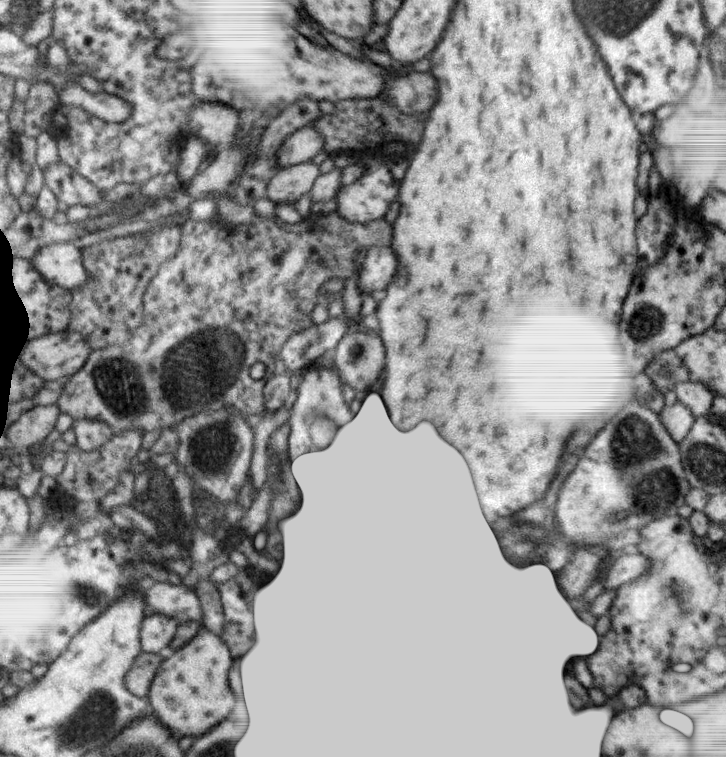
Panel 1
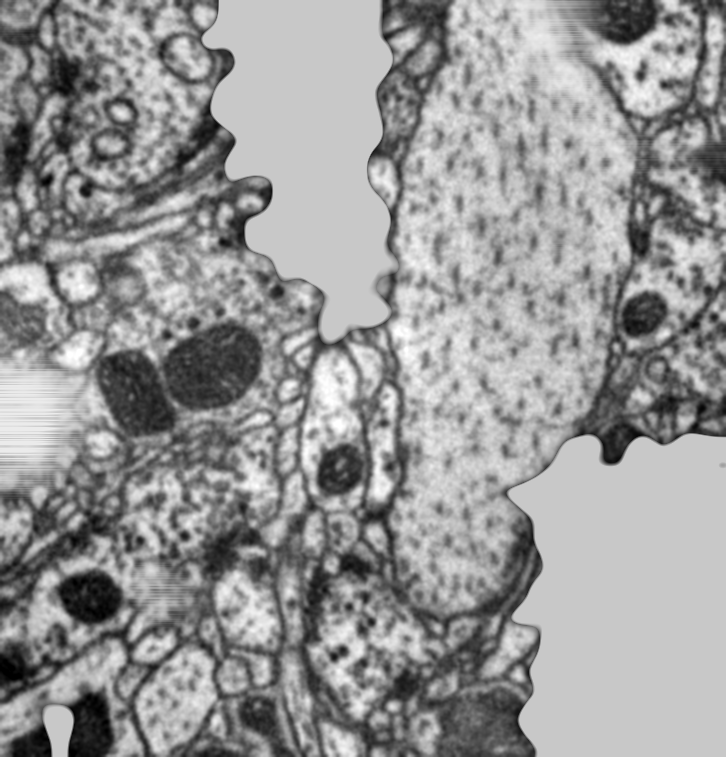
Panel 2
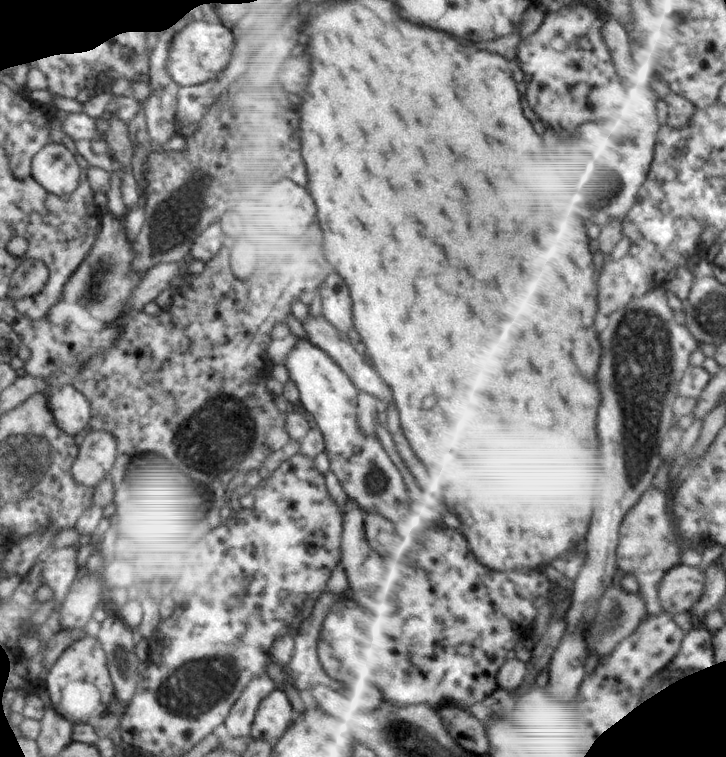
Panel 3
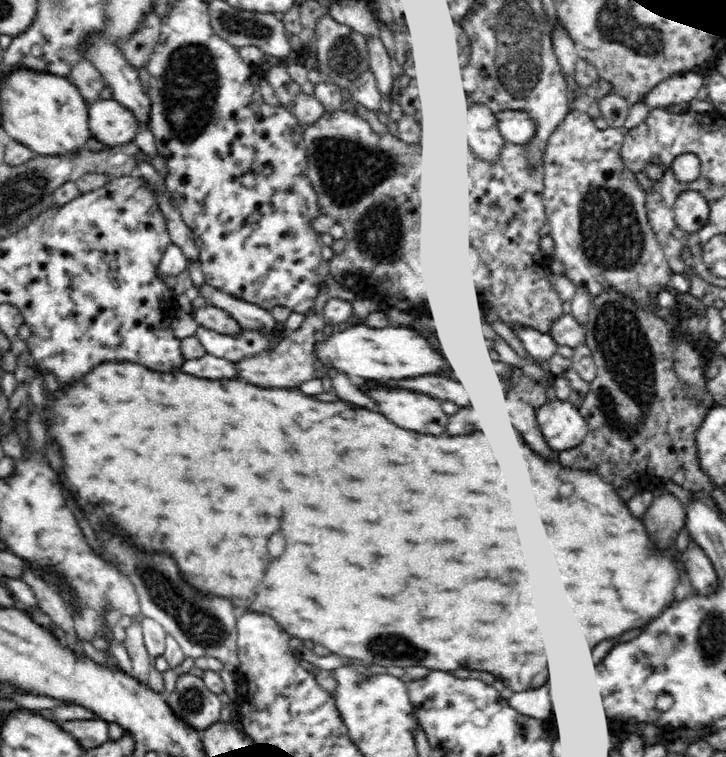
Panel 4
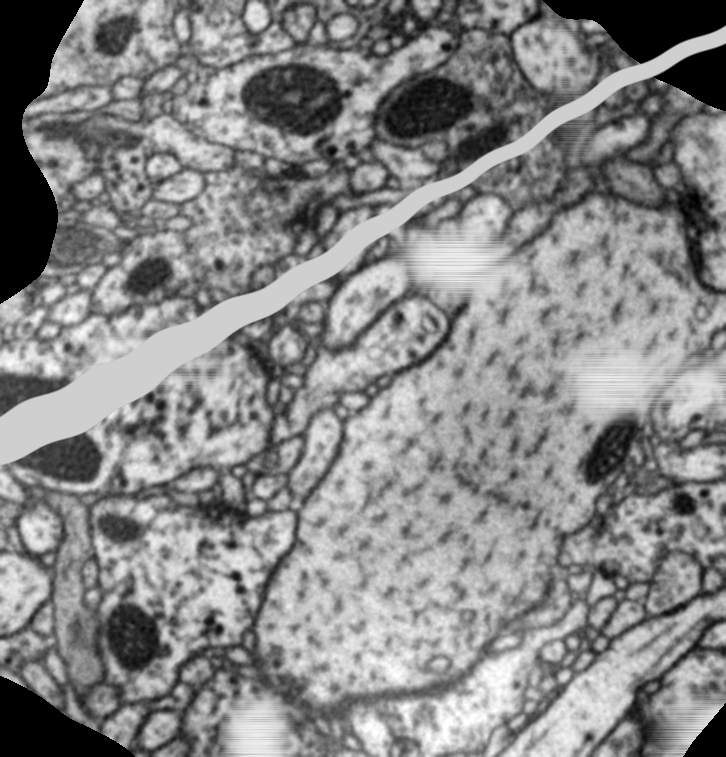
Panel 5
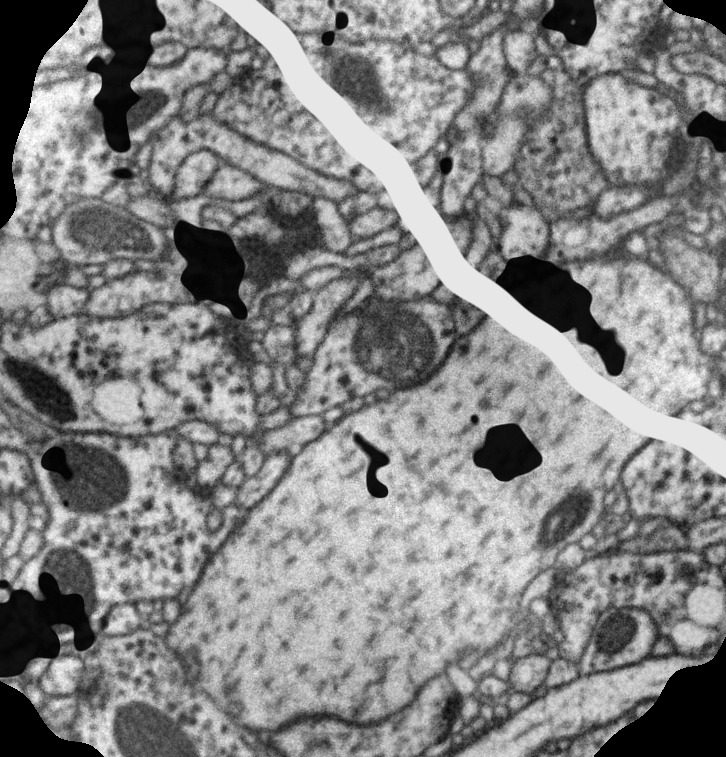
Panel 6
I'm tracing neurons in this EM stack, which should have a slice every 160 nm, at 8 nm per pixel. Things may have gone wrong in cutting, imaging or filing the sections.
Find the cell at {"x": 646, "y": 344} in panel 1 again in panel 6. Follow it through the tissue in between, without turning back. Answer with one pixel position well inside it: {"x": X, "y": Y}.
{"x": 701, "y": 535}

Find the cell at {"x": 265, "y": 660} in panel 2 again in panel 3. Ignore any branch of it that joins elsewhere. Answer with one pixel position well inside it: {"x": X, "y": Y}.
{"x": 305, "y": 668}

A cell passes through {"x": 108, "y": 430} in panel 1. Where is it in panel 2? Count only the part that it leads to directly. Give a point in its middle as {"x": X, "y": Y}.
{"x": 101, "y": 443}

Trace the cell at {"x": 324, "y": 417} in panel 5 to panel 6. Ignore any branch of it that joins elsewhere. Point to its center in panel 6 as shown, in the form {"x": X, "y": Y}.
{"x": 254, "y": 491}

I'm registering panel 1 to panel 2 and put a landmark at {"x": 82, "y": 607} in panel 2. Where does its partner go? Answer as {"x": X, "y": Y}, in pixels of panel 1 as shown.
{"x": 84, "y": 601}

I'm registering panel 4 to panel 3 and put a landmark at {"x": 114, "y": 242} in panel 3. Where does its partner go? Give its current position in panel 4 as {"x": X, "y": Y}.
{"x": 634, "y": 259}

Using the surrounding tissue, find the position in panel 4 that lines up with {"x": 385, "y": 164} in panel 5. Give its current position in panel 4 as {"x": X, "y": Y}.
{"x": 572, "y": 335}

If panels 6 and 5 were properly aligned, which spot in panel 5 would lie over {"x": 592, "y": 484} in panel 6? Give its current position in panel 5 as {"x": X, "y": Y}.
{"x": 613, "y": 433}

